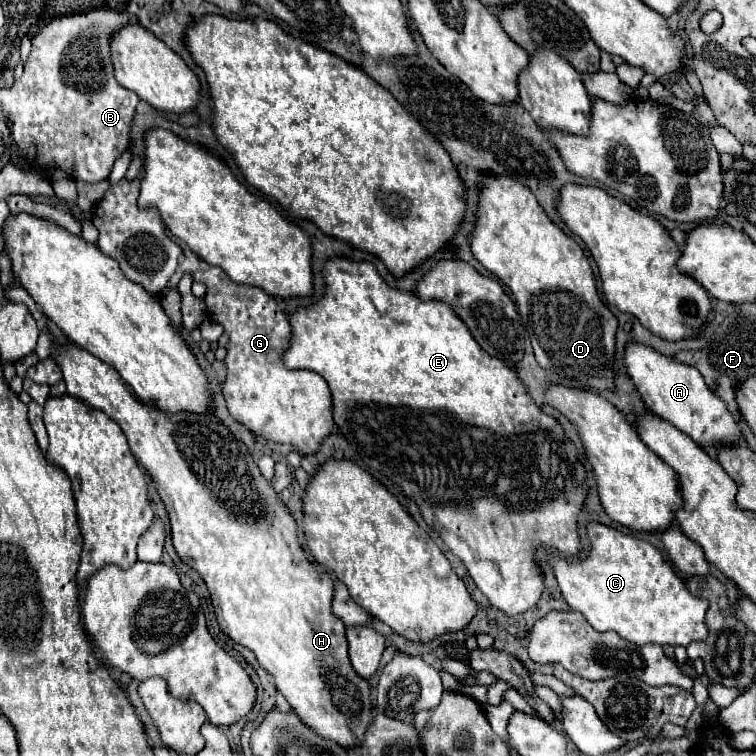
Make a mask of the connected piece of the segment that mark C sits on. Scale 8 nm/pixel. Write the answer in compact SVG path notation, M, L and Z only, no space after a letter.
M591 523L587 527L591 539L591 555L583 563L569 563L561 557L549 557L549 563L555 571L559 581L561 593L573 611L579 611L593 629L597 631L615 631L621 639L633 645L657 643L657 645L671 645L671 647L687 647L691 641L703 641L709 635L705 613L709 609L709 601L699 599L689 593L681 575L673 571L673 567L663 559L661 551L651 543L623 535L613 527L605 527L599 523Z

